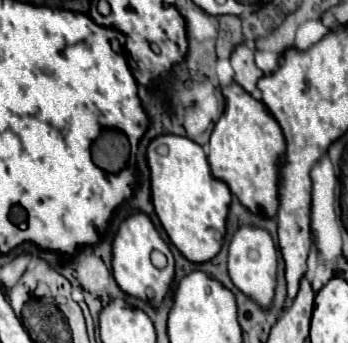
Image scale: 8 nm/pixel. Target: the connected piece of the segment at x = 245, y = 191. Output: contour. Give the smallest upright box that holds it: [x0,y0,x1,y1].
[209,84,283,218]

